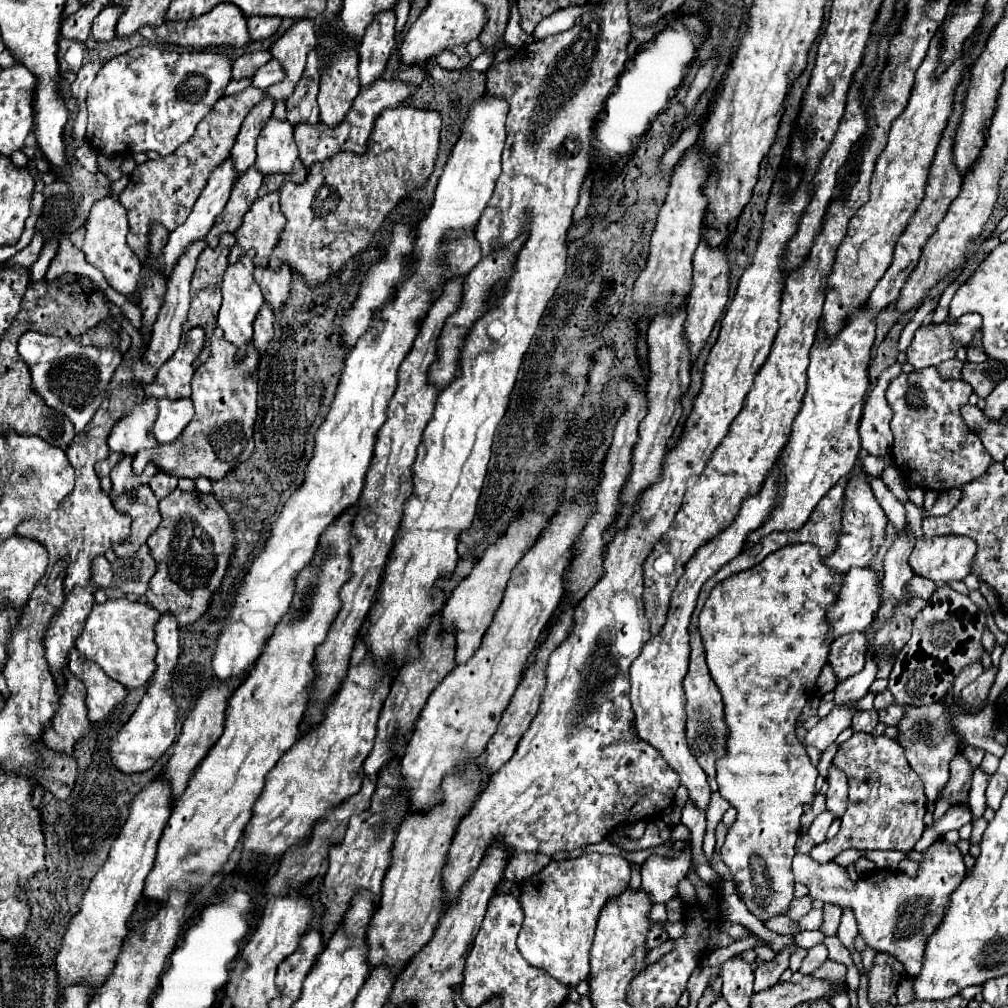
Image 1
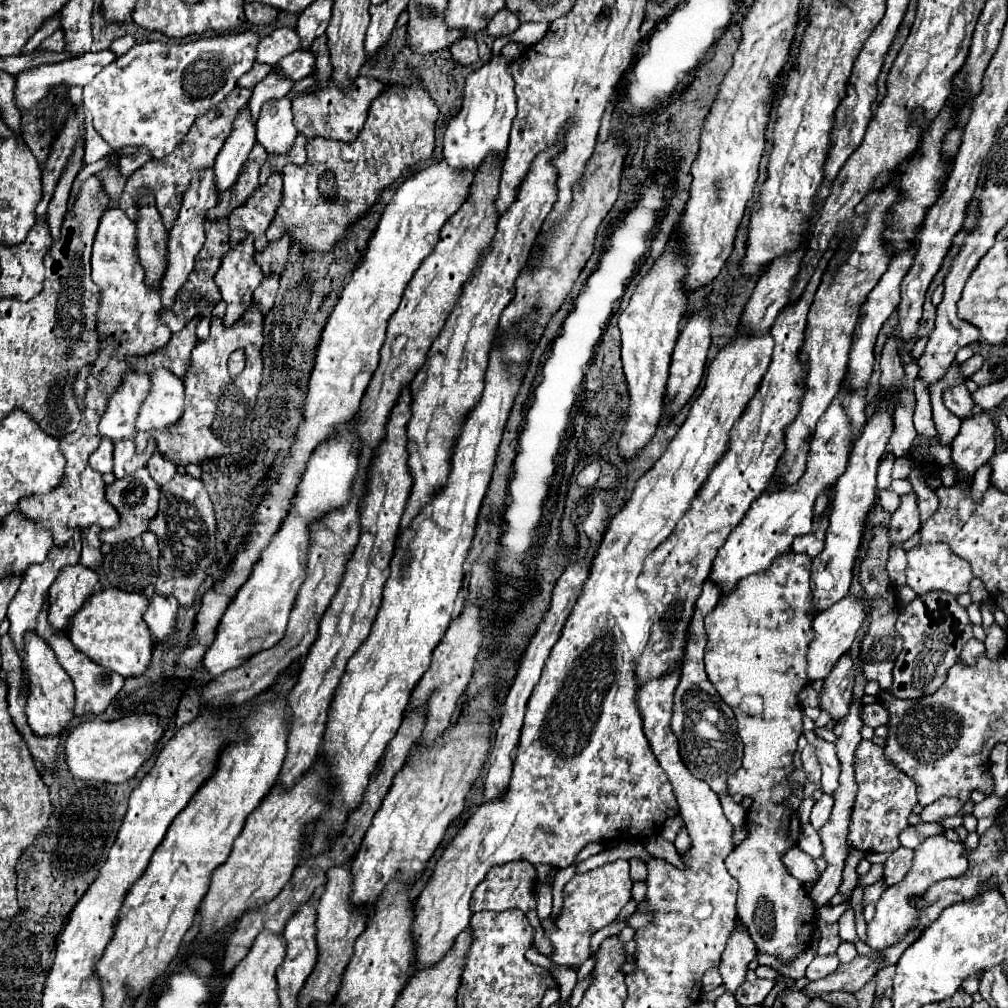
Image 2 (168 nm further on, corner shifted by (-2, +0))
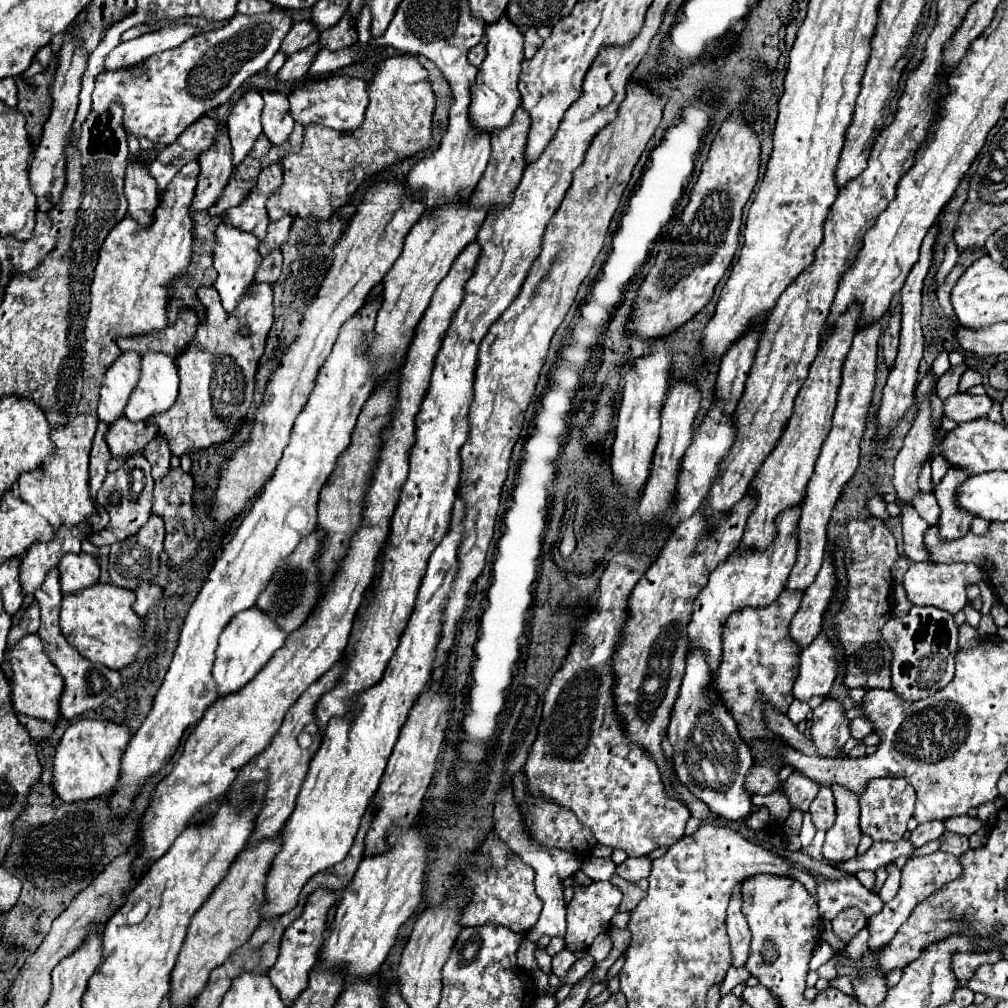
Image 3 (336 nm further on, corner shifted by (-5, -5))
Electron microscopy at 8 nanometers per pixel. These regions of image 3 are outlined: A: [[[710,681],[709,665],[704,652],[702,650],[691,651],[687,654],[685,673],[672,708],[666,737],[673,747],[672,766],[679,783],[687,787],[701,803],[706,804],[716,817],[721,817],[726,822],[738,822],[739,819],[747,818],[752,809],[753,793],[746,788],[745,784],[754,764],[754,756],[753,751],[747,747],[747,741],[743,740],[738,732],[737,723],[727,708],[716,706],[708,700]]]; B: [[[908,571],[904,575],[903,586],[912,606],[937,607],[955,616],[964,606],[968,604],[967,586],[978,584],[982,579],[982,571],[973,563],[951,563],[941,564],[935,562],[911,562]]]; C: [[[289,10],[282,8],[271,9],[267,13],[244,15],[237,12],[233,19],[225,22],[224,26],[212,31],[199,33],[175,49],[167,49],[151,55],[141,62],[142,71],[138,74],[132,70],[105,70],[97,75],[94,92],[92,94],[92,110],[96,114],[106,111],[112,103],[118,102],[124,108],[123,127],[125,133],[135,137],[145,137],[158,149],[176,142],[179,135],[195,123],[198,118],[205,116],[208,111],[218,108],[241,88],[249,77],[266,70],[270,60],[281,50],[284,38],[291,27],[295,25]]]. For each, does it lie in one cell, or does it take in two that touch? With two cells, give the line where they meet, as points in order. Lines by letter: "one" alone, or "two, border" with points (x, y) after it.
A: one
B: one
C: one

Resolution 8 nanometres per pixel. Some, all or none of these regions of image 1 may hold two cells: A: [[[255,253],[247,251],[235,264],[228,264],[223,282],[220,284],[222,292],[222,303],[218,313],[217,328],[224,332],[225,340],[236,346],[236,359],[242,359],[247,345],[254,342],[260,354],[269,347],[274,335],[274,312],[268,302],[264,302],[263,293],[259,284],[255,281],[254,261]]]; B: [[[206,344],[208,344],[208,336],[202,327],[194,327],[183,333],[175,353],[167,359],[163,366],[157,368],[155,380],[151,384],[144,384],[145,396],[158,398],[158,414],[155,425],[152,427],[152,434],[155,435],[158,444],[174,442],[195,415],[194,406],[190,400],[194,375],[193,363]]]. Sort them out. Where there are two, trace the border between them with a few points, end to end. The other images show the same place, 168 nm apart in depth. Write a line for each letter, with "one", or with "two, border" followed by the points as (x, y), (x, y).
A: two, border (263, 301), (252, 322), (252, 340)
B: two, border (189, 398), (183, 396), (174, 399), (169, 397), (160, 397), (158, 399)

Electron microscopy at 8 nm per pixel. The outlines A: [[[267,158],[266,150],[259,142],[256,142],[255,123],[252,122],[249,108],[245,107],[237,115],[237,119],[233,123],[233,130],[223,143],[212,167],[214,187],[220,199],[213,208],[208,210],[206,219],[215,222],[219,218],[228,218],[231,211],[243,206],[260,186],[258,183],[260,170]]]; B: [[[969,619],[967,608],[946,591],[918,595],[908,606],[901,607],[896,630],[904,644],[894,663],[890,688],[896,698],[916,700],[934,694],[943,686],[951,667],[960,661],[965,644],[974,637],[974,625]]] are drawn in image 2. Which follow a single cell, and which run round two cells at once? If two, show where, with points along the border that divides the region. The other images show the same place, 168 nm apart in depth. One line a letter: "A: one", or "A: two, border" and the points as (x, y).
A: two, border (256, 142), (250, 149), (236, 179), (219, 196)
B: one

